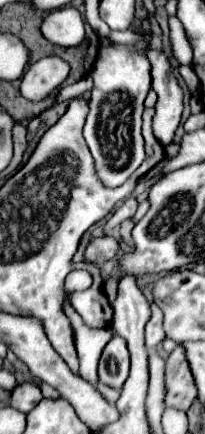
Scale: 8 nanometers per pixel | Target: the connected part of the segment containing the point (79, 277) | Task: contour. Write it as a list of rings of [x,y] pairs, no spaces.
[[[72,271],[72,273],[66,277],[64,291],[66,291],[66,293],[84,291],[84,289],[88,289],[88,285],[92,285],[92,277],[90,277],[88,271]]]

